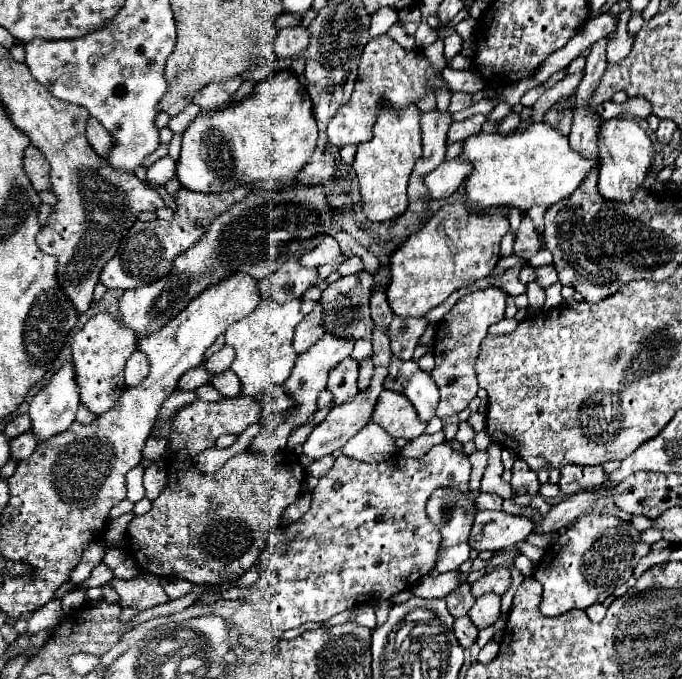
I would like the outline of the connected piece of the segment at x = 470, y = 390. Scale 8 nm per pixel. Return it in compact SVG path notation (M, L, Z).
M495 286L469 292L463 298L459 298L459 302L445 314L441 324L437 324L433 340L435 368L431 372L431 378L435 380L441 392L441 400L435 412L437 418L449 418L453 414L459 414L477 396L479 386L475 376L475 360L479 356L479 346L481 340L487 336L487 328L505 316L505 300L507 300L505 290Z

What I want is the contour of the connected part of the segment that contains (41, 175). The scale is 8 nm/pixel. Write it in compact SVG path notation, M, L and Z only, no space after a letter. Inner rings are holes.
M29 146L25 150L25 172L33 182L33 188L37 188L37 192L41 190L51 190L49 184L49 162L45 160L45 156L41 154L41 150L37 150L35 146Z

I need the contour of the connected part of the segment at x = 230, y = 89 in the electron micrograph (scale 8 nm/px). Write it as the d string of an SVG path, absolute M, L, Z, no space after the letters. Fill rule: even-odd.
M231 78L231 80L223 82L223 84L209 84L201 92L197 92L193 102L203 110L219 108L219 106L223 106L223 104L227 104L231 100L231 96L239 90L241 82L243 82L241 78Z

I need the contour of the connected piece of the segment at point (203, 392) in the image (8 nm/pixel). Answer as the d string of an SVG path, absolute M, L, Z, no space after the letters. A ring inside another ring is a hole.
M205 384L205 386L197 388L195 394L197 394L199 400L205 400L205 402L217 402L217 400L223 398L223 396L213 388L213 384Z

